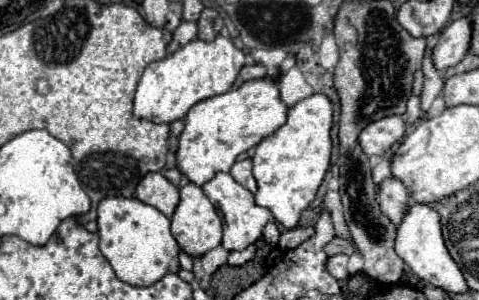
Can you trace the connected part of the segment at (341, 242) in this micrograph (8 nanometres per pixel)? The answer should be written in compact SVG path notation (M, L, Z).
M335 237L333 241L329 241L327 245L325 245L325 253L331 257L331 255L337 255L337 253L345 253L345 255L351 255L353 253L353 245L349 243L349 241L345 241L345 239L339 239L339 237Z

